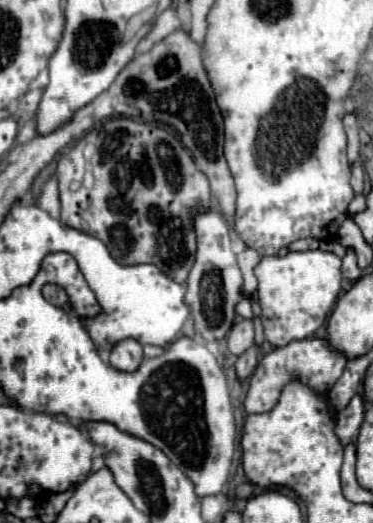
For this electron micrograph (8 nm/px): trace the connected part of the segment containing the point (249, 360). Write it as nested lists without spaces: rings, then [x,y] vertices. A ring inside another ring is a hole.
[[[252,344],[244,354],[238,356],[238,362],[236,362],[236,374],[238,374],[238,378],[250,376],[252,370],[256,368],[256,362],[258,362],[258,346]]]

